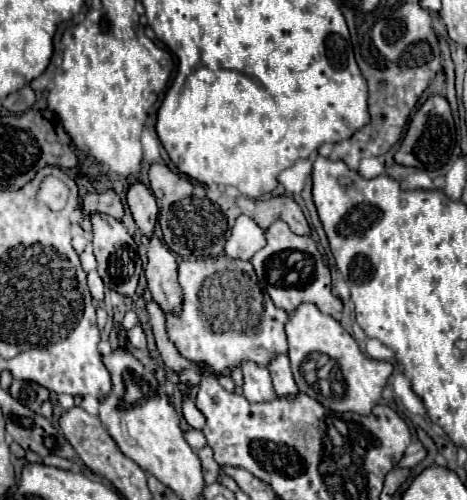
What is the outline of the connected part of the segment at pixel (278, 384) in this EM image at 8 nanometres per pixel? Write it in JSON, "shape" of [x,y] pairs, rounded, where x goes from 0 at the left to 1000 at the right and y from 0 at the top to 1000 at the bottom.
{"shape":[[[593,710],[593,718],[585,718],[585,726],[576,726],[576,746],[580,746],[585,774],[589,774],[593,790],[627,794],[640,782],[627,762],[627,750],[623,750],[615,710]]]}

